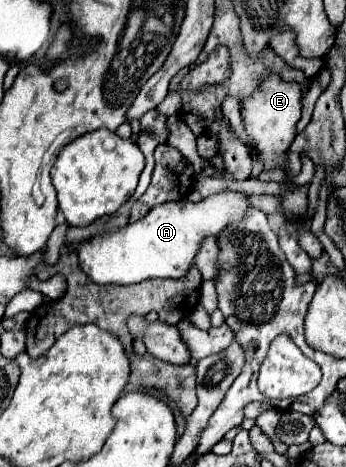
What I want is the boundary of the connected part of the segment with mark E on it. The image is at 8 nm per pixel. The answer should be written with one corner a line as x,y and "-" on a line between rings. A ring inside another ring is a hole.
263,77
263,85
241,103
241,117
245,127
245,143
257,151
265,171
275,167
287,169
287,151
297,135
297,121
301,119
301,97
303,89
295,81
279,81
279,77
-
259,113
259,115
257,115

